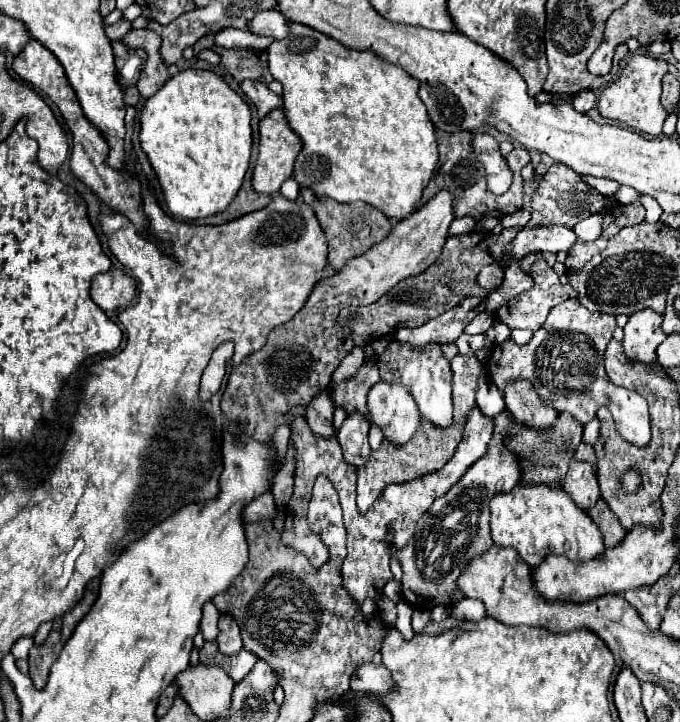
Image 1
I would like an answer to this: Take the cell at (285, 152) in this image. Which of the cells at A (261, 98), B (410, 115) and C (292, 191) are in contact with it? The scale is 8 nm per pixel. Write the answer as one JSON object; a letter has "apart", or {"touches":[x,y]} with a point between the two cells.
{"A":{"touches":[271,111]},"B":{"touches":[299,138]},"C":{"touches":[283,183]}}

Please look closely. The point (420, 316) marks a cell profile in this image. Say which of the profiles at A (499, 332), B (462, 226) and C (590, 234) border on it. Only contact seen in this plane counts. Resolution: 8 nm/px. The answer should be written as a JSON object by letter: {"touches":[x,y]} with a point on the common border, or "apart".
{"A":"apart","B":{"touches":[461,233]},"C":"apart"}

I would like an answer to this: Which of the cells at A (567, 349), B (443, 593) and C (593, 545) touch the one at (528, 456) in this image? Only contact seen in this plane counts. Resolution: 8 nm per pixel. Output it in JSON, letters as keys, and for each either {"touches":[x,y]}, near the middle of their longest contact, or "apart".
{"A":{"touches":[572,416]},"B":{"touches":[519,461]},"C":{"touches":[538,483]}}

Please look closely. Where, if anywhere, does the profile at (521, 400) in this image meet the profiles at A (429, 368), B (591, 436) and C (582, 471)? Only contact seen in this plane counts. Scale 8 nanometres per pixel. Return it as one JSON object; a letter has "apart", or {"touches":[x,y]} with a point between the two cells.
{"A":"apart","B":"apart","C":"apart"}

